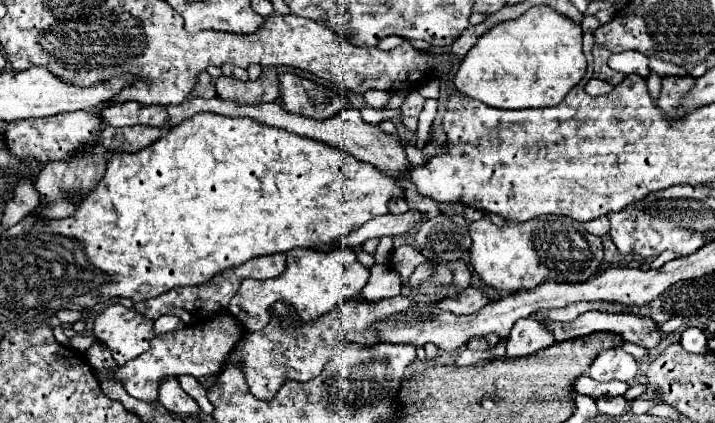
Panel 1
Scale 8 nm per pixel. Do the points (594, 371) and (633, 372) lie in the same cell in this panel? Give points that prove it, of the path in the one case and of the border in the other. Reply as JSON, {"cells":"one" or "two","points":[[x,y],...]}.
{"cells":"one","points":[[623,359]]}

